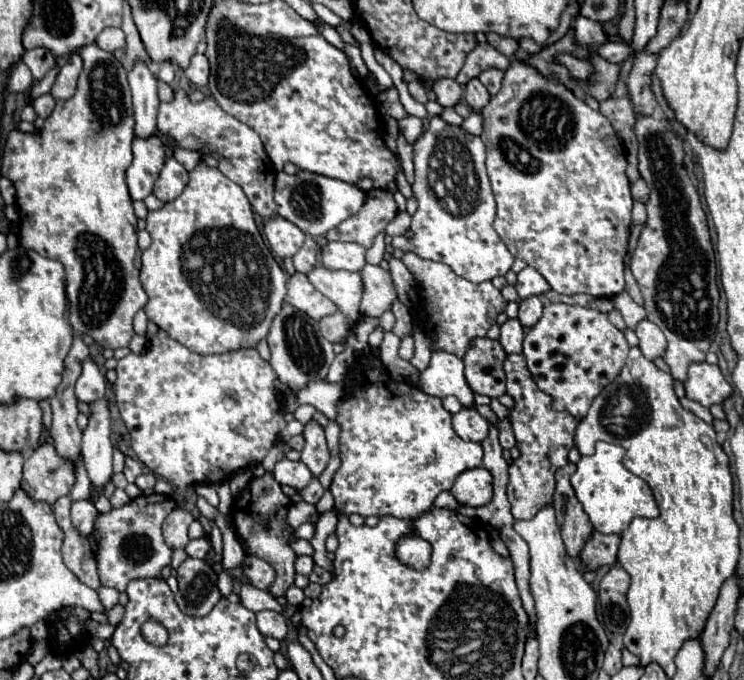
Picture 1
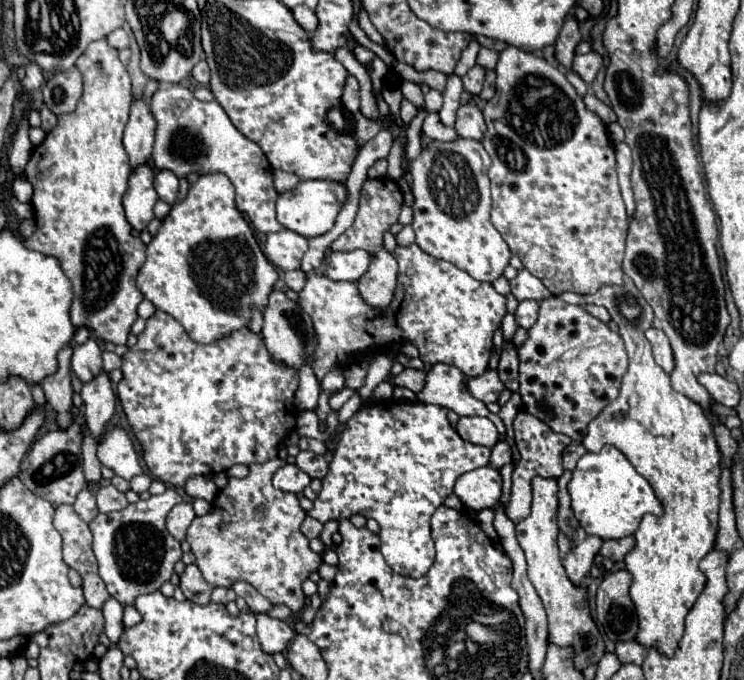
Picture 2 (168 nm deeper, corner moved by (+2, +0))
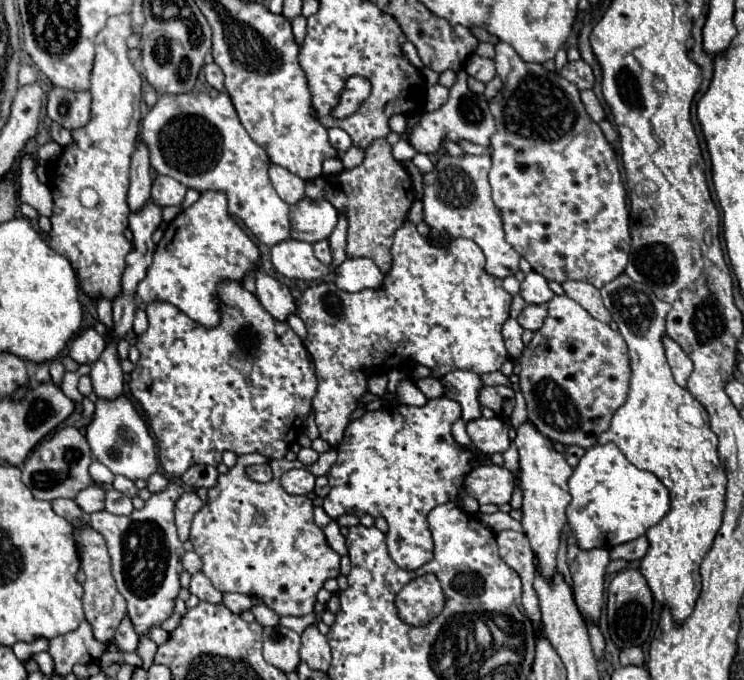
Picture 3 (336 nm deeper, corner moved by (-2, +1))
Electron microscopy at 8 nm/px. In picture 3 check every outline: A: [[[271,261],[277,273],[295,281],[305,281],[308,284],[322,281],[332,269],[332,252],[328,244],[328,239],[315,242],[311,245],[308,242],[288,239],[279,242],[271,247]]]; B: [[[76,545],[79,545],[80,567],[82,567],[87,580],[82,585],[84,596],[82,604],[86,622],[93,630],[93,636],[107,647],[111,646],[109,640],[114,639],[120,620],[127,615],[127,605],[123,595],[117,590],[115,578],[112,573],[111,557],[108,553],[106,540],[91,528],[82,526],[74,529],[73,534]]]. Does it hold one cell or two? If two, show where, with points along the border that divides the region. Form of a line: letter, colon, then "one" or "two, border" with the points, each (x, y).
A: two, border (313, 245), (314, 255), (323, 264), (330, 266)
B: one

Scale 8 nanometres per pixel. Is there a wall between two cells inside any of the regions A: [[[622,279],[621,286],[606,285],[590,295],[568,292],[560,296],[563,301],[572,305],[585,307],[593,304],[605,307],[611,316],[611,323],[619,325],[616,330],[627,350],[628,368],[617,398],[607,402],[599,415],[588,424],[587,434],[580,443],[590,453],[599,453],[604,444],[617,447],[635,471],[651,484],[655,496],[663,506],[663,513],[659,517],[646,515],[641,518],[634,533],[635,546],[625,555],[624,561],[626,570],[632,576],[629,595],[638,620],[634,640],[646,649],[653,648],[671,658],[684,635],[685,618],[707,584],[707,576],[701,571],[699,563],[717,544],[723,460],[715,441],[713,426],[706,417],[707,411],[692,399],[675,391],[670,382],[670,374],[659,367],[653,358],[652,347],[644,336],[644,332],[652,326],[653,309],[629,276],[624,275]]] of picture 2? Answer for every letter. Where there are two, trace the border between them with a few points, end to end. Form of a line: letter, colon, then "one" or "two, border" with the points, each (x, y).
A: one

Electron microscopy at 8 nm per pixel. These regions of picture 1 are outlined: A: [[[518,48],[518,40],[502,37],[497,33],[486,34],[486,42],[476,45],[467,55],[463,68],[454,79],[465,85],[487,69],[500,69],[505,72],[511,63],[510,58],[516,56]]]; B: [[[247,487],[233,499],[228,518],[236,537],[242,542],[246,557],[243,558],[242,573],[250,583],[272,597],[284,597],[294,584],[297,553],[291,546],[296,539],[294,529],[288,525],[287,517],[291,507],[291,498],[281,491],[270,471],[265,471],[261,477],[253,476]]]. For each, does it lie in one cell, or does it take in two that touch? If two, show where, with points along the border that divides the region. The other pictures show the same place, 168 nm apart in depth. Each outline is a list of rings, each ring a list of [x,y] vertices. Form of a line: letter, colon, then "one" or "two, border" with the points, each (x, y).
A: two, border (486, 42), (498, 50), (509, 58)
B: two, border (246, 555), (253, 554), (262, 558), (273, 570), (274, 579), (270, 583), (268, 591)

